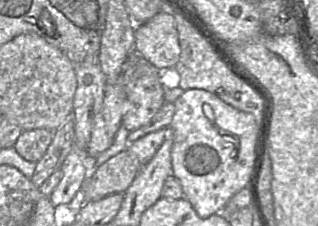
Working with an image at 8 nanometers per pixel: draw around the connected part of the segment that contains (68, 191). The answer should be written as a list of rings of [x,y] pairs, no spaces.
[[[74,146],[65,158],[60,170],[62,178],[49,196],[54,207],[70,203],[76,193],[81,189],[88,169],[88,153]]]

